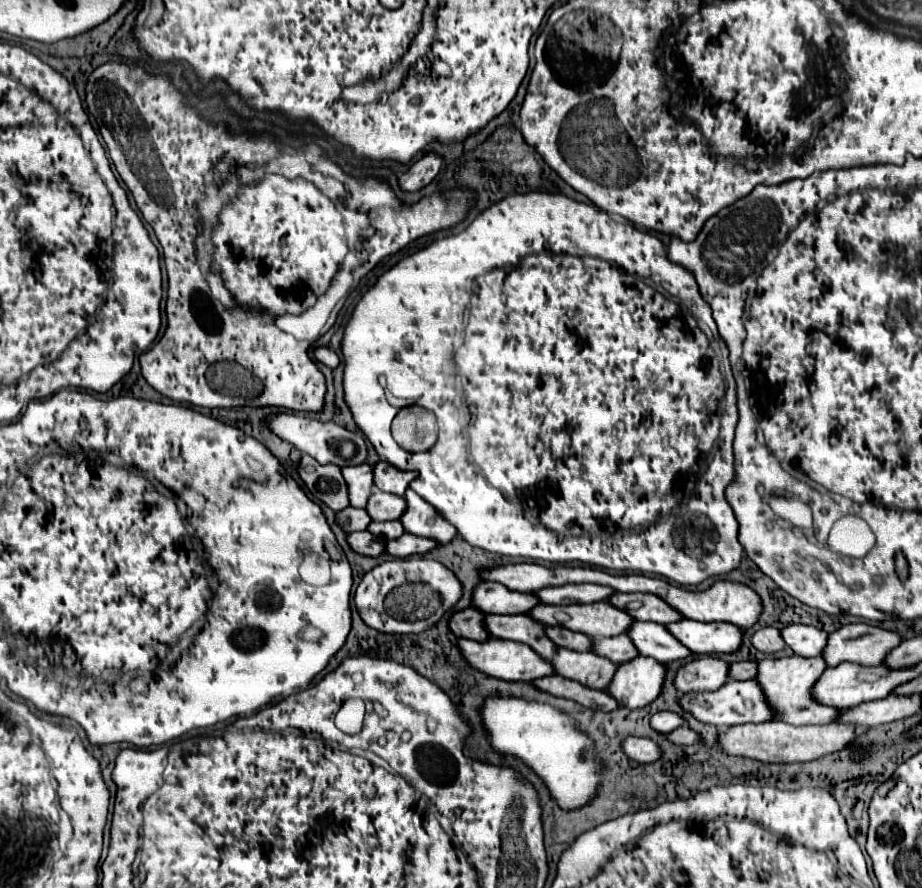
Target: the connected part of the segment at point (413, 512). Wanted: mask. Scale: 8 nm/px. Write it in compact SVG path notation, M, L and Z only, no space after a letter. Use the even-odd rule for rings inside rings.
M407 489L405 501L407 511L401 515L399 521L403 523L403 527L407 527L411 535L427 537L437 543L449 543L457 535L455 527L449 525L445 519L441 519L441 515L433 511L433 507L427 501L423 501L415 491Z

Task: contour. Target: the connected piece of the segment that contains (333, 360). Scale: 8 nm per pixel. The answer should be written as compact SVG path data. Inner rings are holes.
M313 347L313 355L315 355L317 361L325 363L331 369L335 369L339 365L339 357L329 347Z

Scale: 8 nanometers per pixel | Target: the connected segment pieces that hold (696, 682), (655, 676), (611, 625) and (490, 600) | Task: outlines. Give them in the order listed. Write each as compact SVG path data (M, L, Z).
M701 657L693 659L679 667L673 685L679 693L689 691L715 691L723 683L727 683L729 663L717 657Z
M635 657L629 663L621 663L611 679L607 693L627 709L641 709L655 701L661 691L665 667L651 657Z
M605 601L587 605L539 605L527 615L531 615L531 619L537 623L541 621L543 625L559 625L593 639L621 635L633 623L625 611Z
M477 583L471 595L471 607L483 613L525 613L537 605L533 593L509 591L501 583Z

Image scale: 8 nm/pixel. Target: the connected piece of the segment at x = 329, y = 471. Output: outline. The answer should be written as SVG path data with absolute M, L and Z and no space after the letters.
M303 455L297 465L299 479L305 483L309 493L325 503L333 511L341 511L349 505L347 501L347 485L337 465L321 465L309 455Z

